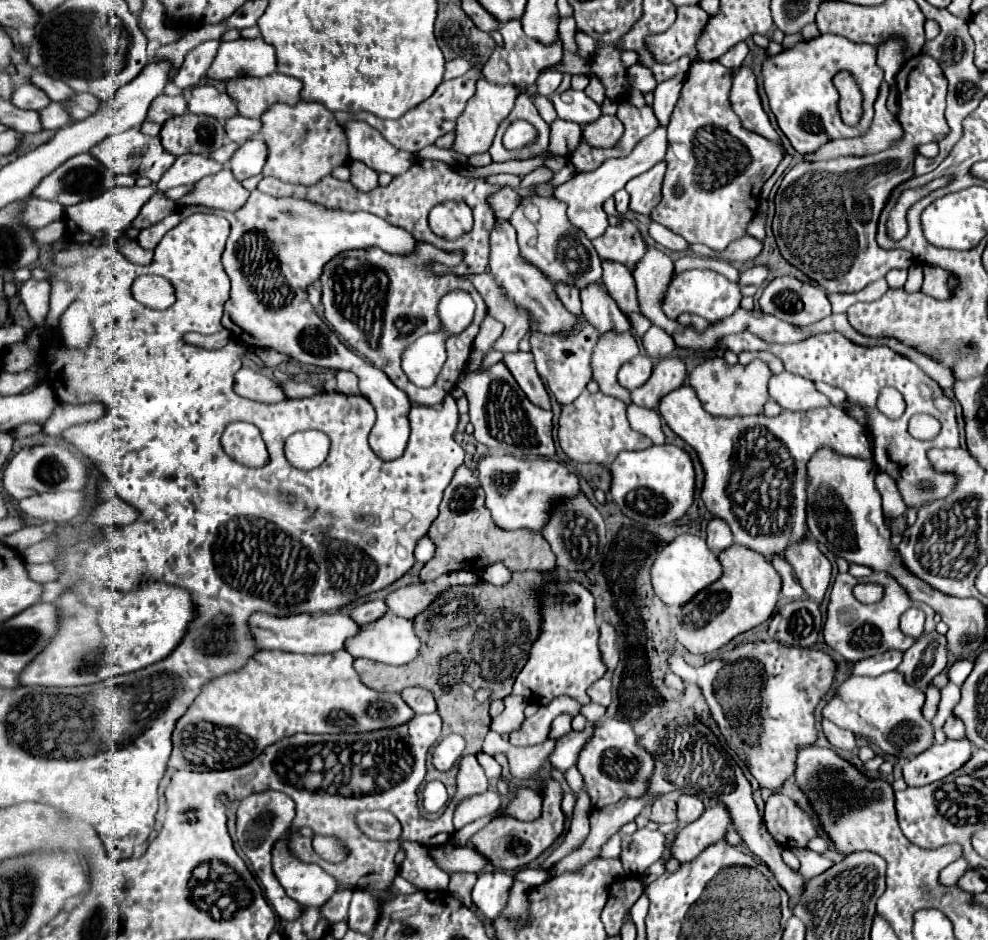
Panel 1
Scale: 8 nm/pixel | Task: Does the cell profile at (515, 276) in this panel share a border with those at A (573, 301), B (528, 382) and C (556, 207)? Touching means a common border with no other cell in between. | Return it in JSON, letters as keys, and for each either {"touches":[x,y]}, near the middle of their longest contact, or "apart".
{"A":{"touches":[563,304]},"B":"apart","C":{"touches":[525,260]}}

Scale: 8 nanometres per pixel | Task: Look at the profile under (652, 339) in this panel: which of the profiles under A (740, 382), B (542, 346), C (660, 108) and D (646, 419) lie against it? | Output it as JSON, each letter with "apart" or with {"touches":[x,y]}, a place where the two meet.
{"A":"apart","B":"apart","C":"apart","D":"apart"}

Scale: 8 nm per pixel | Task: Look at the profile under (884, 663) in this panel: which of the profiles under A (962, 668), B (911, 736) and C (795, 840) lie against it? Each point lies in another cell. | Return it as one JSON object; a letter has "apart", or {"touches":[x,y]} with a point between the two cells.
{"A":"apart","B":{"touches":[873,676]},"C":"apart"}

